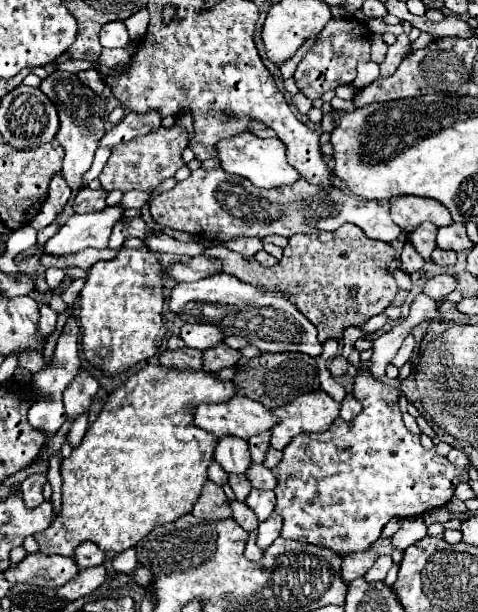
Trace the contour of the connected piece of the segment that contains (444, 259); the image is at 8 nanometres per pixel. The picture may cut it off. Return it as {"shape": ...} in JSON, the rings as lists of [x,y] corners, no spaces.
{"shape":[[[434,249],[432,257],[430,257],[436,265],[440,267],[450,267],[456,263],[456,253],[454,251],[442,251],[442,249]]]}

